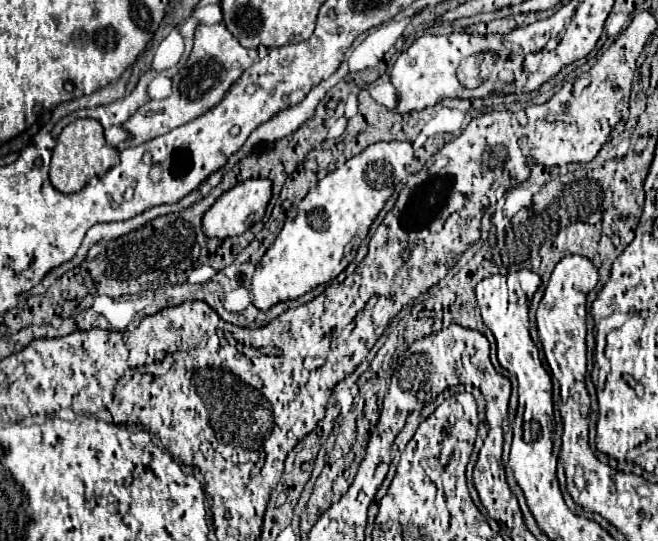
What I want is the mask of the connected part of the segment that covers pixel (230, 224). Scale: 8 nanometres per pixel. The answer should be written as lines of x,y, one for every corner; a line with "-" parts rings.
245,180
231,190
223,192
215,204
205,212
201,226
205,236
209,238
231,238
239,236
245,230
249,230
253,224
257,224
265,216
265,208
271,198
271,182
269,180

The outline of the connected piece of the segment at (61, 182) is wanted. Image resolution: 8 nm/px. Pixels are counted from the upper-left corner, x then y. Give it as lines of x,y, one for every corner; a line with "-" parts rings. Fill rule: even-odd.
83,118
67,124
57,136
49,168
49,180
53,188
57,188
59,192
73,194
79,192
93,176
103,176
117,164
119,164
119,150
107,144
101,124
93,118

